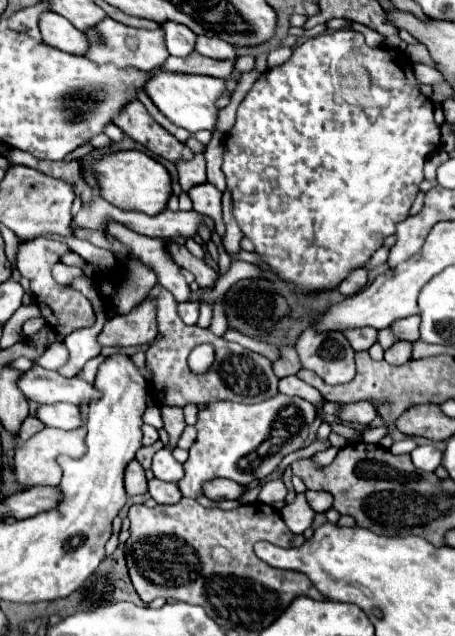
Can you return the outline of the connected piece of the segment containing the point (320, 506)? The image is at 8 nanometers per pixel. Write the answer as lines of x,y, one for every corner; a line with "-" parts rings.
306,492
306,500
314,512
326,512
332,508
332,494
328,492

